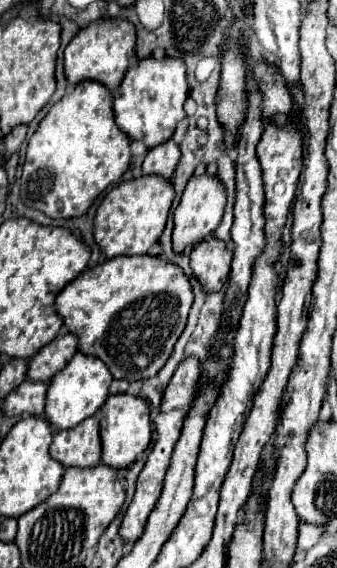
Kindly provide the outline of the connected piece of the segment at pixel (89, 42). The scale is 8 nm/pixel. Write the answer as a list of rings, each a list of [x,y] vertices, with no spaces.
[[[98,18],[90,26],[82,28],[64,50],[64,72],[70,84],[82,80],[98,80],[114,90],[128,70],[130,60],[136,56],[136,26],[126,18]]]

